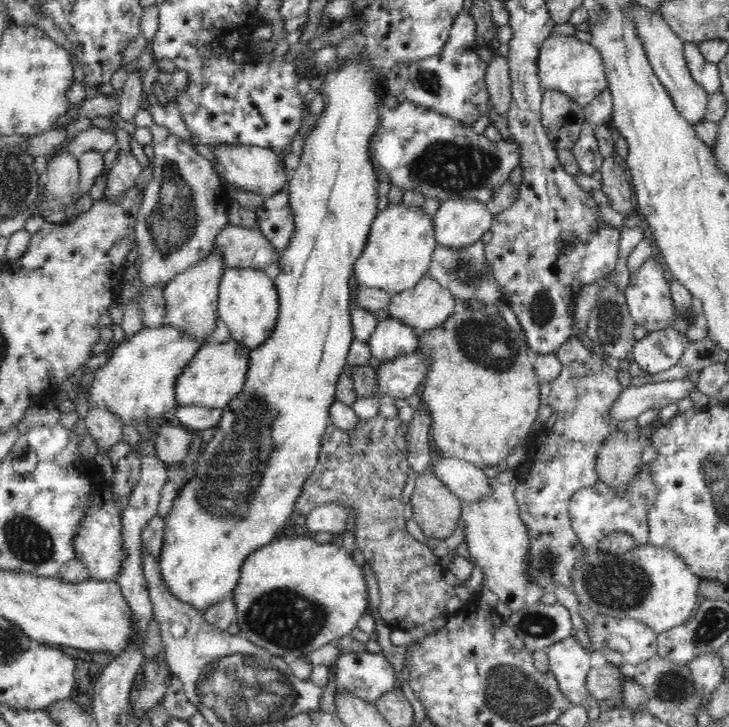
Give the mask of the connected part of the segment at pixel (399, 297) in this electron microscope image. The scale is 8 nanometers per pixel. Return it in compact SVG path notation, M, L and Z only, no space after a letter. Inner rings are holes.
M427 274L414 288L396 292L386 311L389 318L410 326L420 337L425 331L444 324L454 314L455 299Z

